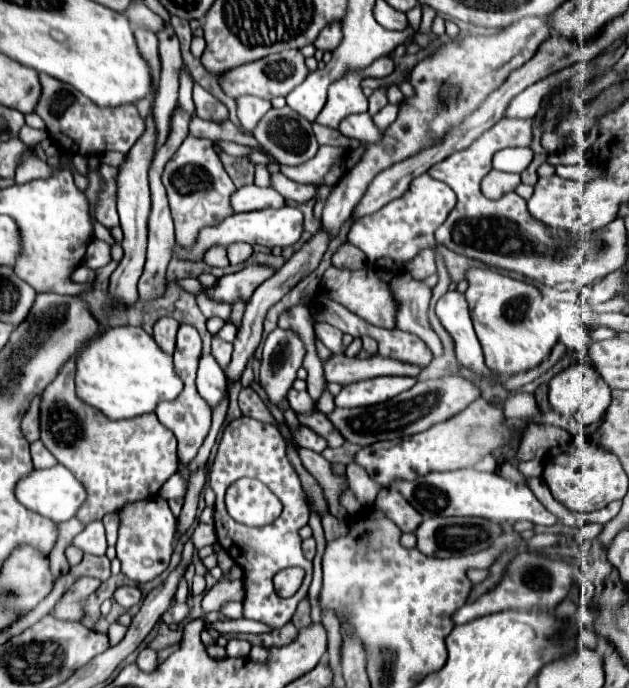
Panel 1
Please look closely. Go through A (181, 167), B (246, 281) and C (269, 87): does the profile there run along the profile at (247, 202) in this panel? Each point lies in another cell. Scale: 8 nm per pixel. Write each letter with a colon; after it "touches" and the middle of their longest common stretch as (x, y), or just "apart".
A: touches (229, 202)
B: apart
C: apart

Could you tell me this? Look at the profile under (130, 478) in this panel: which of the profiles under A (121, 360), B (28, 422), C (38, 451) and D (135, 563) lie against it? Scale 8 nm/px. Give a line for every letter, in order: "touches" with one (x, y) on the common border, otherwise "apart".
A: touches (97, 407)
B: touches (38, 417)
C: touches (49, 450)
D: touches (137, 500)

